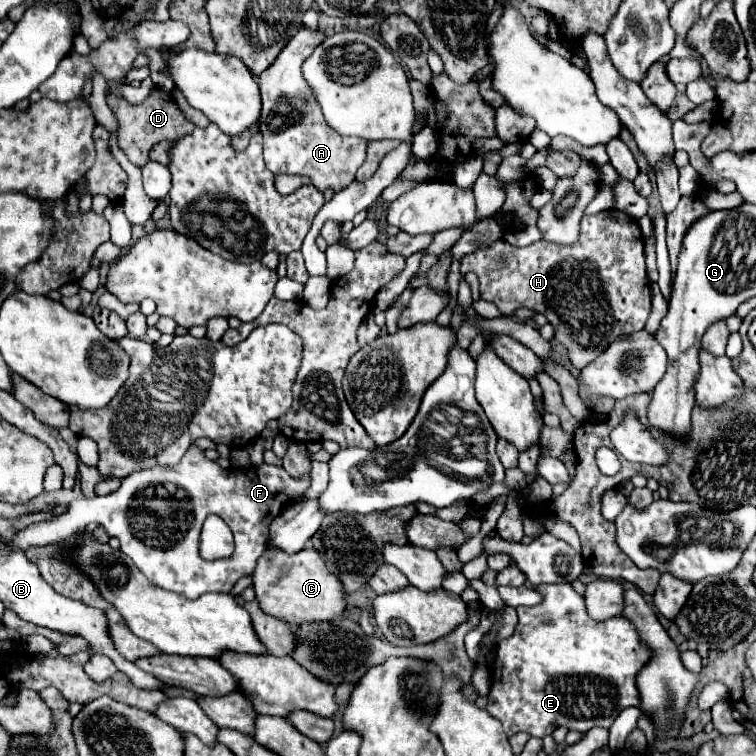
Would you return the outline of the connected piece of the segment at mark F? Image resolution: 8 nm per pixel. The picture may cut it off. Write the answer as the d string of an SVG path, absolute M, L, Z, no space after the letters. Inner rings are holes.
M191 445L187 449L185 457L181 459L181 463L177 463L173 467L151 467L151 469L131 473L121 481L121 487L117 491L113 491L105 497L75 499L65 507L63 513L55 515L53 519L33 523L33 525L17 531L13 535L13 539L7 541L7 545L13 547L13 551L27 551L31 547L55 545L55 543L61 543L61 541L75 537L79 529L85 529L91 521L95 521L107 529L109 537L117 537L121 541L121 551L127 557L131 557L135 567L151 583L155 583L163 589L181 593L189 599L197 599L199 595L209 593L209 591L229 593L239 577L253 573L257 559L261 557L261 553L267 547L267 531L269 531L271 521L281 513L281 509L285 505L289 505L293 499L301 497L309 485L311 485L309 475L295 479L295 477L287 475L287 471L281 465L263 463L259 467L251 465L247 469L233 469L233 467L223 469L215 461L209 461L195 445ZM211 513L219 515L235 535L235 551L227 559L207 561L207 559L199 557L201 525L207 519L207 515L211 515Z

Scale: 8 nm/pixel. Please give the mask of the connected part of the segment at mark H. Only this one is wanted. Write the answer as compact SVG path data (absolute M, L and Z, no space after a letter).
M613 209L601 211L597 215L585 215L581 223L581 237L575 245L563 247L537 241L527 247L513 247L499 239L489 247L465 255L461 259L461 273L467 271L473 271L479 277L481 299L495 303L501 315L509 317L519 307L543 313L555 327L555 339L567 347L575 369L583 369L587 363L591 363L615 337L641 331L651 312L651 289L645 273L643 233L635 219Z

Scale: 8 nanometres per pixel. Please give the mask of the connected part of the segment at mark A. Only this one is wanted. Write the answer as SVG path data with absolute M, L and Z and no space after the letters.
M301 27L297 35L287 43L287 47L279 53L275 63L267 71L263 71L263 75L259 77L259 89L263 97L259 131L263 133L265 141L263 153L269 171L273 171L275 175L307 175L319 191L325 191L327 187L331 187L333 191L341 191L351 181L355 181L355 173L365 161L367 141L335 133L325 123L321 107L317 105L313 91L301 75L301 63L321 41L323 35L319 31Z

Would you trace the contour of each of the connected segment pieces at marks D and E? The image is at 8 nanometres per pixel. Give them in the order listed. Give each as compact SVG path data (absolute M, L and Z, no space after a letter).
M153 87L149 97L141 105L126 106L125 102L121 102L119 111L117 95L107 93L106 99L119 121L117 143L121 147L121 151L129 157L129 161L135 163L137 167L143 167L143 163L147 163L147 153L155 143L159 143L163 139L179 139L195 129L195 125L185 119L183 111L179 111L179 105L175 103L175 99L171 95L167 95L167 91L163 91L161 87Z
M569 583L537 585L537 591L543 595L543 601L535 607L517 607L519 623L515 633L497 645L486 710L503 723L507 737L521 731L533 737L545 737L557 727L579 733L585 733L591 727L609 729L625 707L639 705L635 675L647 663L651 655L649 649L639 643L641 639L627 619L615 617L593 621L585 613L583 597Z

